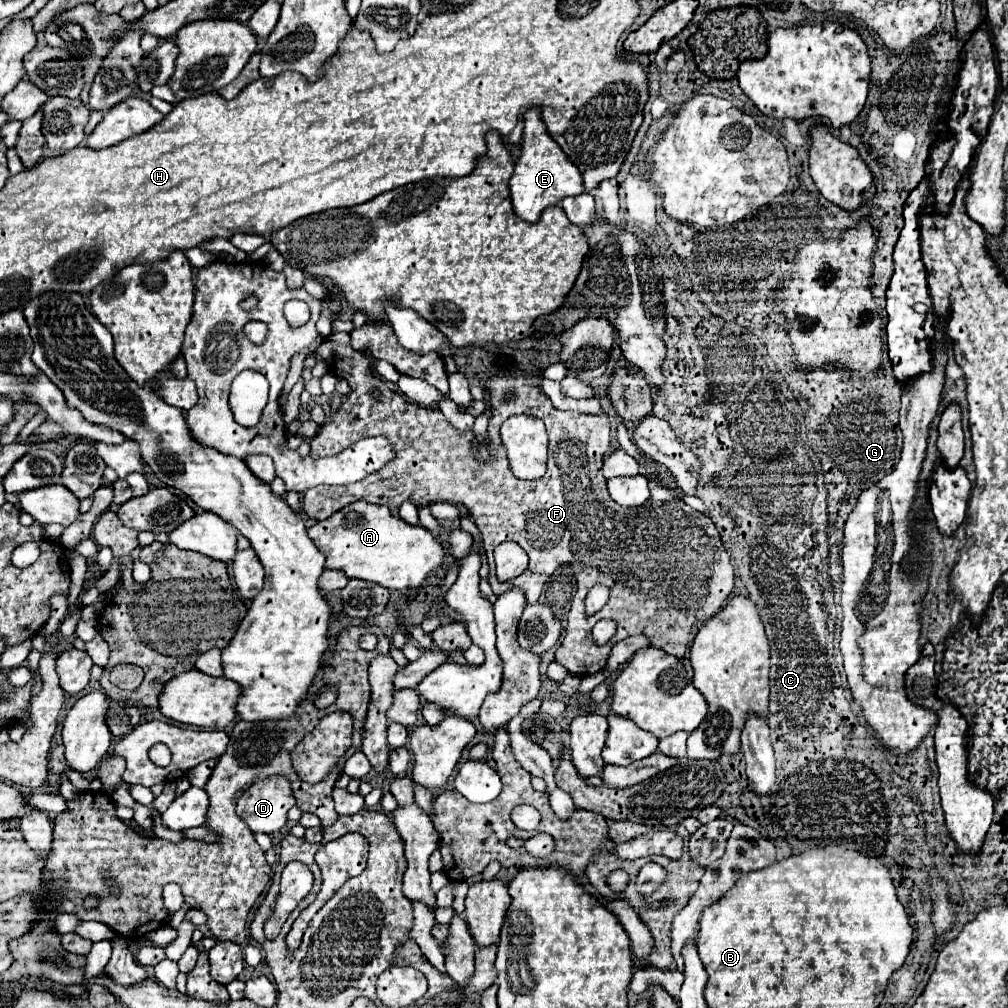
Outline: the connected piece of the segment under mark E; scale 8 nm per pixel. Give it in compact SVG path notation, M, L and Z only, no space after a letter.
M528 110L524 114L524 134L522 134L522 154L516 162L514 176L510 178L510 196L514 212L524 222L538 222L548 206L556 206L566 196L578 196L584 192L582 174L570 162L570 158L560 150L560 146L548 134L544 122L540 120L540 110Z

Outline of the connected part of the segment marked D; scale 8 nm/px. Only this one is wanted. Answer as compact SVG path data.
M270 776L244 790L236 804L236 814L252 832L274 834L286 826L286 814L294 804L290 782L284 776Z

